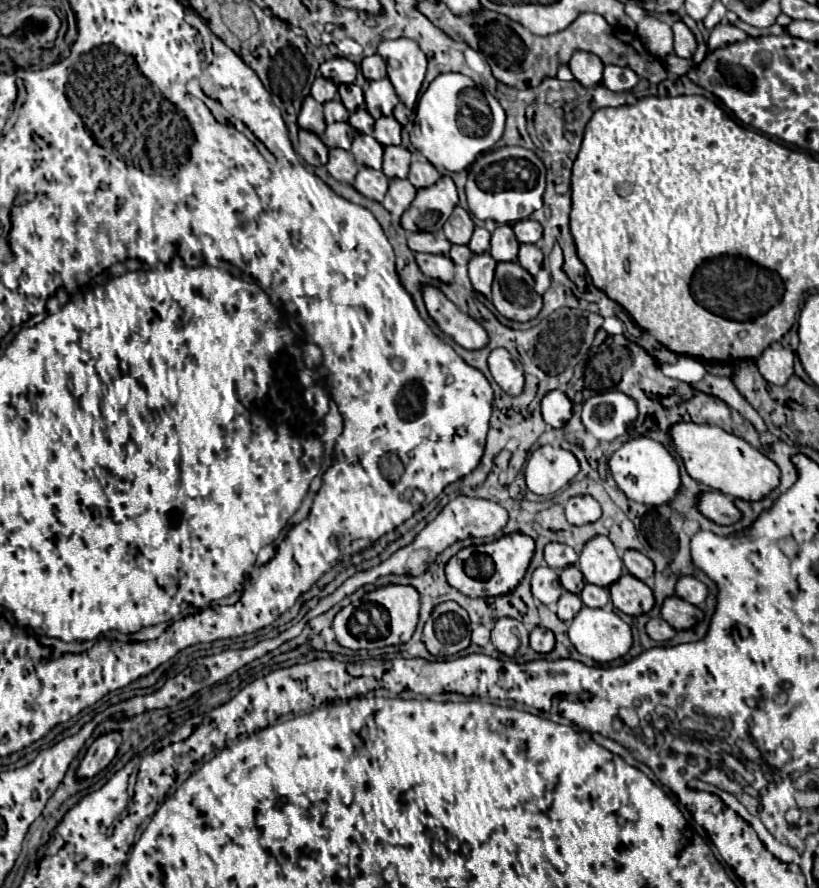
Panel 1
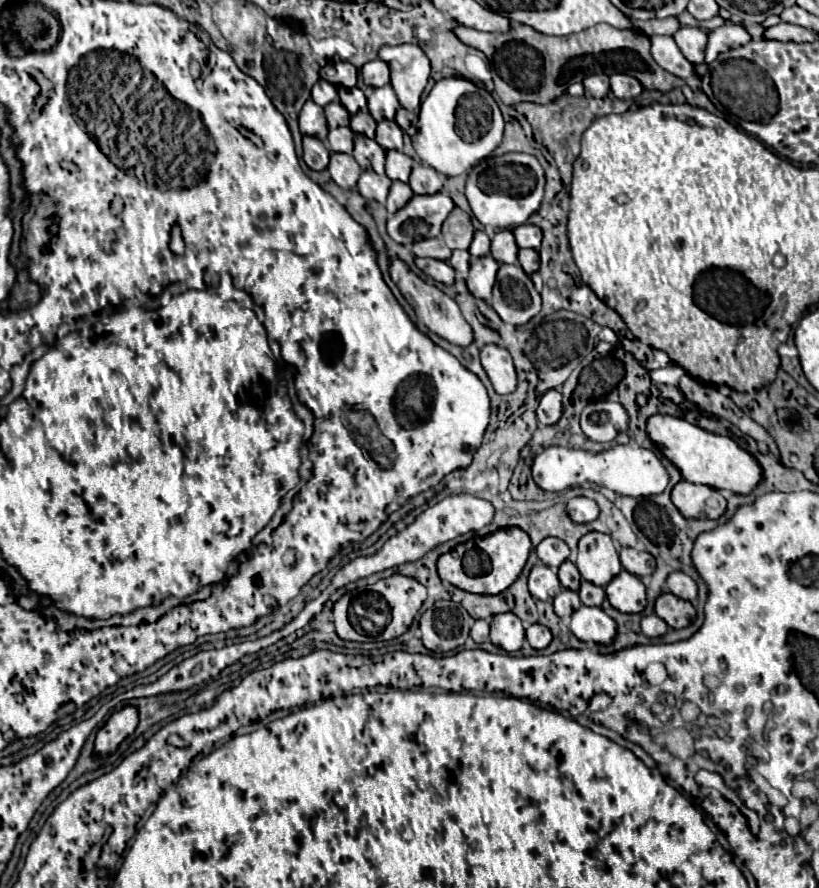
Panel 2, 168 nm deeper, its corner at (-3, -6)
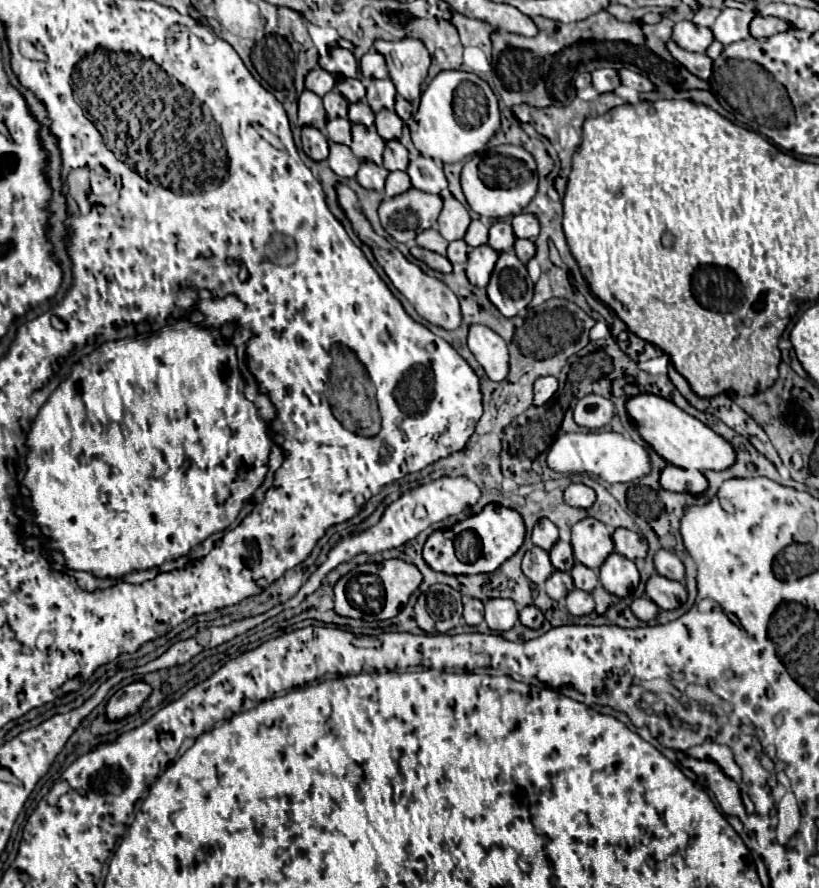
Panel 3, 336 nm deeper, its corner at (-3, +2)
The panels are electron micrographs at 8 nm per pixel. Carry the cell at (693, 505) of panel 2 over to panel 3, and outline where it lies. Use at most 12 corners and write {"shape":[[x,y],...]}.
{"shape":[[663,469],[659,483],[667,491],[703,495],[709,481],[703,473]]}

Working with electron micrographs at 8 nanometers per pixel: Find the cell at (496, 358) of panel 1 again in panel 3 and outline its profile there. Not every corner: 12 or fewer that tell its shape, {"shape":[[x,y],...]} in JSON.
{"shape":[[485,325],[467,343],[491,381],[509,375],[507,345]]}

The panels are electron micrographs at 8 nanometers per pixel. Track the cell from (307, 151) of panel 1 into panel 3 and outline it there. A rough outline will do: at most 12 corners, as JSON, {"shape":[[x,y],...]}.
{"shape":[[303,127],[303,151],[309,159],[323,161],[329,141],[321,131]]}

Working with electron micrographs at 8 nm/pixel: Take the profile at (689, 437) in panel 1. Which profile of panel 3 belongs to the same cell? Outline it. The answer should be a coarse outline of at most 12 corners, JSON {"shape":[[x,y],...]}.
{"shape":[[627,401],[641,437],[671,465],[729,469],[731,443],[673,401]]}

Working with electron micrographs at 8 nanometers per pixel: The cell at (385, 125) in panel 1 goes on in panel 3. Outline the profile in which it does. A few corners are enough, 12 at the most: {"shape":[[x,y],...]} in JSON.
{"shape":[[383,109],[375,115],[377,133],[385,139],[401,137],[401,119]]}

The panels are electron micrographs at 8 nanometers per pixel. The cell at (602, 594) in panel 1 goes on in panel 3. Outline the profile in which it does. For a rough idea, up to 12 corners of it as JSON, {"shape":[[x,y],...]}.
{"shape":[[575,563],[571,577],[577,589],[593,591],[597,573]]}

